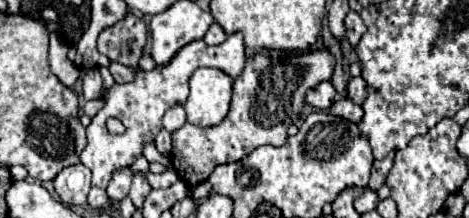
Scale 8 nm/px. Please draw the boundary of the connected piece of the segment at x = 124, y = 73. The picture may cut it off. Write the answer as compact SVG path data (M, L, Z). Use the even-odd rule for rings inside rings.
M110 62L108 68L110 68L110 72L112 72L112 76L114 76L116 82L128 82L128 80L132 80L132 68L128 68L124 64L118 64L118 62Z

